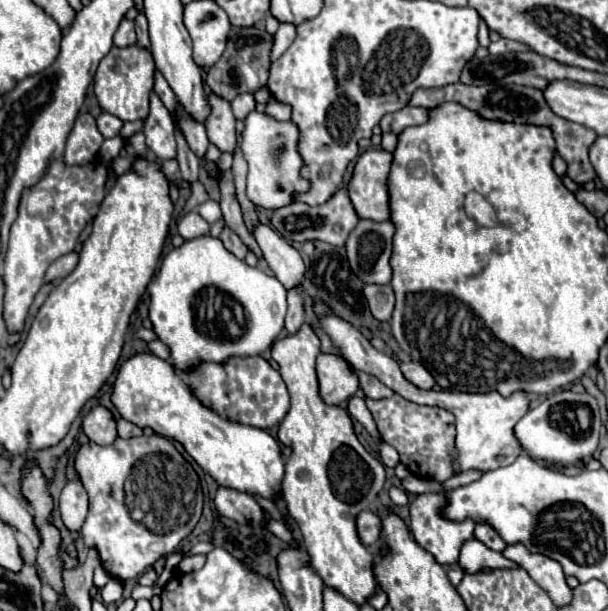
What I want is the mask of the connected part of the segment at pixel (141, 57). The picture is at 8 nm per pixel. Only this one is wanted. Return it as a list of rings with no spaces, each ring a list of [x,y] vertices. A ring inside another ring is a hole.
[[[113,46],[103,62],[99,62],[95,74],[95,96],[99,106],[121,120],[145,120],[149,114],[149,92],[153,90],[153,70],[155,62],[147,50],[141,50],[139,46]]]

